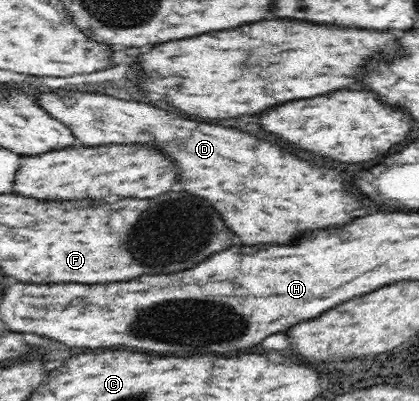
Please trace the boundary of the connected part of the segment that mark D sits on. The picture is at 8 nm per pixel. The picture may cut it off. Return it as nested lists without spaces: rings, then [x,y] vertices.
[[[60,90],[40,94],[38,102],[86,146],[158,146],[180,168],[180,182],[186,184],[186,190],[206,198],[246,246],[264,242],[288,244],[308,230],[338,228],[352,222],[352,212],[362,208],[358,196],[346,188],[342,174],[334,168],[316,166],[290,154],[280,144],[270,144],[242,130],[172,118],[156,106],[124,102],[106,94]]]

